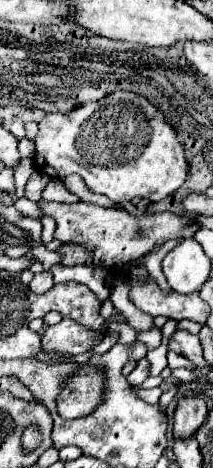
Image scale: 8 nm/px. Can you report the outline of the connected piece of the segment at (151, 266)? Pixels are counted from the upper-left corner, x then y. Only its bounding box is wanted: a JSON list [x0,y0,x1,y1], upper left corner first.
[144,238,184,290]

